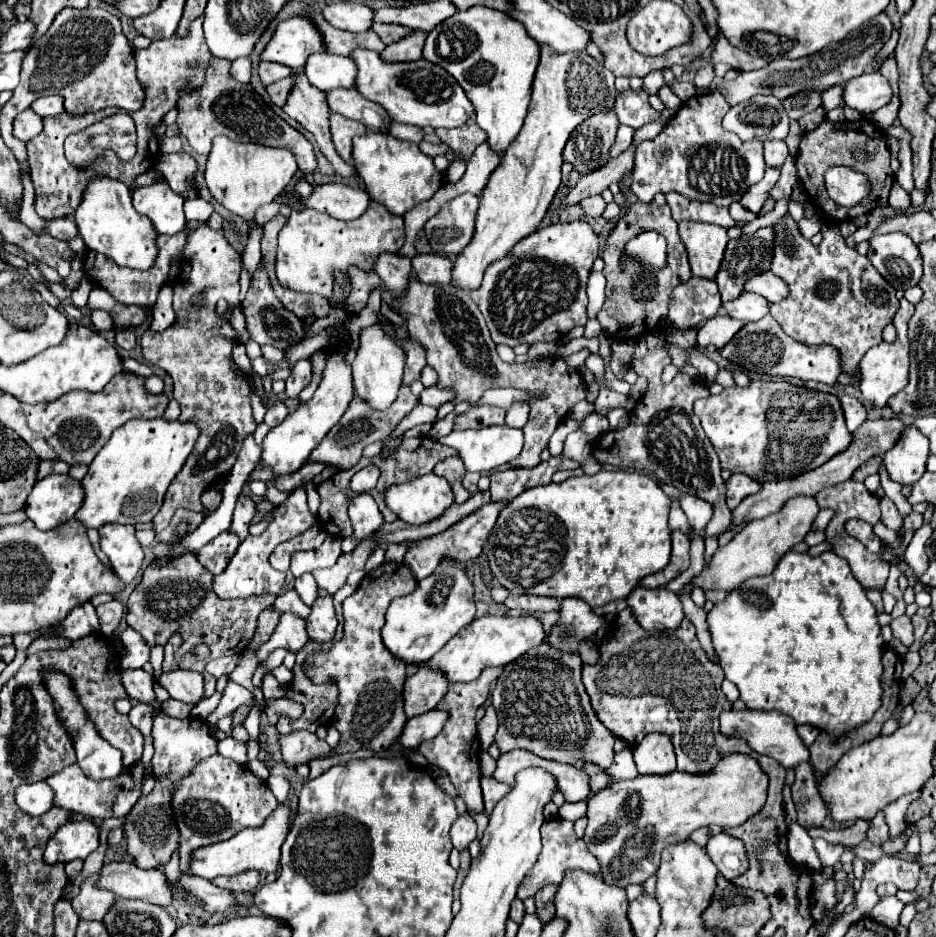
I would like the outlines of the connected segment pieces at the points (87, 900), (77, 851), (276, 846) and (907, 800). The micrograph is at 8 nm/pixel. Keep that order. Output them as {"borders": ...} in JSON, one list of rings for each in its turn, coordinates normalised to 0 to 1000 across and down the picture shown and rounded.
{"borders":[[[[105,932],[96,934],[88,942],[85,953],[77,959],[77,968],[85,977],[85,981],[109,983],[111,977],[115,974],[115,968],[120,968],[120,962],[124,962],[124,953],[115,949],[103,949],[103,936]]],[[[73,876],[51,898],[47,919],[79,919],[92,917],[107,902],[107,887],[100,876]]],[[[297,859],[291,866],[291,870],[282,876],[282,880],[278,880],[274,885],[259,885],[244,898],[229,900],[229,902],[207,908],[203,932],[218,936],[218,938],[229,938],[233,934],[254,934],[254,932],[267,930],[267,927],[274,927],[278,932],[294,933],[298,928],[299,904],[310,885],[310,868],[312,868],[310,859]]],[[[983,844],[970,846],[970,848],[966,848],[966,851],[962,851],[962,853],[957,853],[955,857],[951,857],[951,859],[944,861],[947,878],[949,878],[949,883],[951,883],[951,895],[957,893],[959,889],[964,889],[964,887],[968,885],[968,863],[970,863],[970,859],[972,859],[976,853],[981,853],[981,848],[983,848]]]]}

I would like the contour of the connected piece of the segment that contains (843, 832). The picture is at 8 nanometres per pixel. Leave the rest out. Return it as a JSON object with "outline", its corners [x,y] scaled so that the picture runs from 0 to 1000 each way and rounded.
{"outline":[[[923,874],[915,876],[910,883],[897,885],[897,887],[882,887],[880,883],[861,883],[863,891],[868,895],[878,893],[885,900],[893,900],[893,902],[902,902],[902,904],[912,904],[917,900],[921,900],[925,895],[925,887],[927,887],[927,878]]]}

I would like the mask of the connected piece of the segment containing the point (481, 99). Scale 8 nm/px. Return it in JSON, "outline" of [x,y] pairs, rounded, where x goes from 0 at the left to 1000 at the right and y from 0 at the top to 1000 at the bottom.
{"outline":[[[504,7],[487,14],[457,35],[453,61],[487,82],[509,114],[509,131],[519,140],[524,159],[536,165],[560,131],[571,78],[577,65],[577,48],[568,44],[560,27],[545,20],[543,14],[521,7]]]}

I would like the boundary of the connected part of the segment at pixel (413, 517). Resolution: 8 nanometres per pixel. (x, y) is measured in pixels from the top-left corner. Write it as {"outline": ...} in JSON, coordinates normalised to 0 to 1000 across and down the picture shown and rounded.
{"outline":[[[457,505],[444,509],[432,518],[419,518],[412,522],[412,539],[429,556],[440,560],[451,560],[485,537],[485,526],[474,509]]]}

